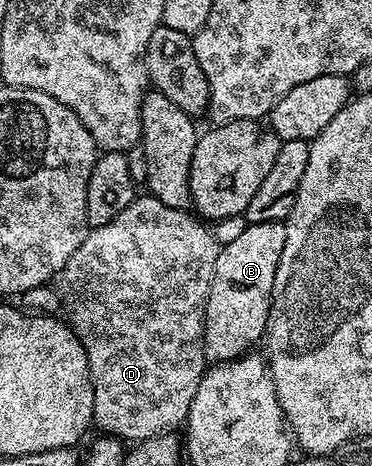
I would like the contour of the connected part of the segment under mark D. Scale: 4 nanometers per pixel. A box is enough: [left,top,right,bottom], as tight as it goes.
[58,195,221,443]

